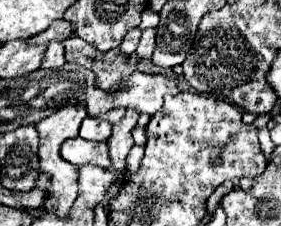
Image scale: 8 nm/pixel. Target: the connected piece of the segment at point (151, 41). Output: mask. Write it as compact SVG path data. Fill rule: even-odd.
M145 29L141 43L137 47L137 55L143 59L151 59L153 49L155 49L155 29Z

